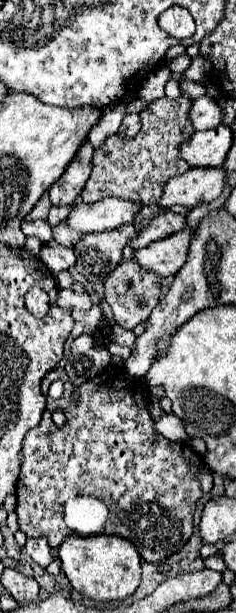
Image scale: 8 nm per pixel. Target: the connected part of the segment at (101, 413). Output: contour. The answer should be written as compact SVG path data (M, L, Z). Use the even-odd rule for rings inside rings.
M106 367L98 377L92 379L92 383L82 385L80 405L74 405L70 399L72 383L64 379L64 395L60 399L52 399L48 395L50 383L58 381L60 373L54 369L42 379L42 393L48 401L48 407L42 415L42 421L36 429L32 429L24 439L24 459L16 489L16 513L20 529L28 537L44 537L48 539L52 553L56 555L56 549L60 547L62 539L72 535L72 531L66 527L62 519L62 507L70 497L76 495L90 495L106 505L118 505L118 527L124 527L124 533L116 533L132 541L148 563L156 563L160 559L166 559L168 555L176 553L192 535L192 515L196 509L196 501L212 489L212 473L208 471L206 463L198 453L192 451L188 443L174 443L154 429L154 417L148 411L150 403L150 391L146 389L142 379L132 379L126 375L122 367ZM56 409L66 411L66 427L58 429L52 423L52 413Z

